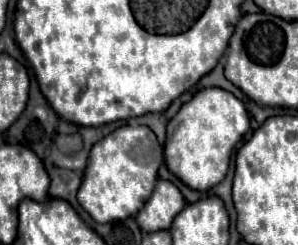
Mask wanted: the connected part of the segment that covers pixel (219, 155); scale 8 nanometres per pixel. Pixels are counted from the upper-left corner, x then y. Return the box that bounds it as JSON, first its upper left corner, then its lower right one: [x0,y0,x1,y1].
[165,87,249,191]

